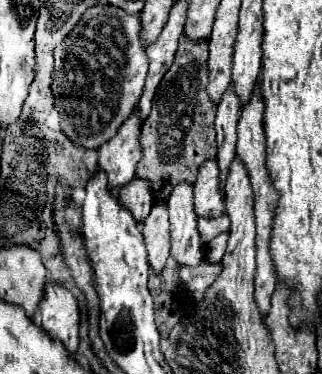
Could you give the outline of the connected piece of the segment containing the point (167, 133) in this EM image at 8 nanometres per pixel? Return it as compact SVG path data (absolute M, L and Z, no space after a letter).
M180 38L180 46L174 58L174 64L164 74L150 116L144 120L140 144L144 150L144 158L140 160L136 168L138 178L146 178L154 182L154 192L160 192L164 186L176 186L180 180L194 182L198 168L204 160L216 156L216 130L214 130L214 118L216 118L216 104L208 98L208 40L200 42L188 42L188 38Z

